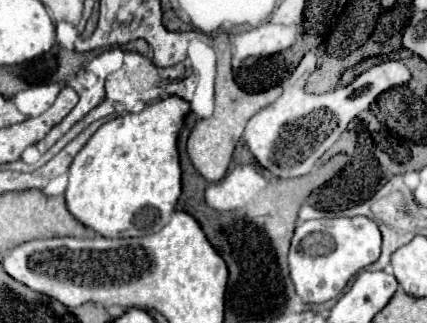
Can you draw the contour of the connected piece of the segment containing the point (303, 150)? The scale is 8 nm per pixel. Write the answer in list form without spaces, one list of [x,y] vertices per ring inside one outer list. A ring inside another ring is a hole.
[[[308,52],[292,72],[292,76],[284,82],[282,96],[254,114],[244,128],[246,146],[254,154],[258,164],[280,178],[296,178],[308,174],[316,160],[338,140],[346,126],[360,112],[364,112],[370,102],[376,100],[376,96],[410,80],[410,70],[402,62],[384,62],[360,74],[352,84],[344,88],[336,88],[334,92],[326,94],[308,94],[304,90],[304,82],[314,72],[314,68],[316,56],[314,52]]]

